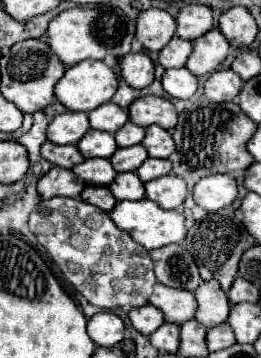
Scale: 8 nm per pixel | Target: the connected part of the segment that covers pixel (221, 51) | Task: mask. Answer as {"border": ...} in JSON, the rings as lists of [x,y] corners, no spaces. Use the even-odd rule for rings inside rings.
{"border":[[[212,28],[210,32],[194,40],[194,50],[186,62],[186,68],[196,76],[210,74],[224,62],[228,50],[230,50],[228,40],[216,28]]]}

